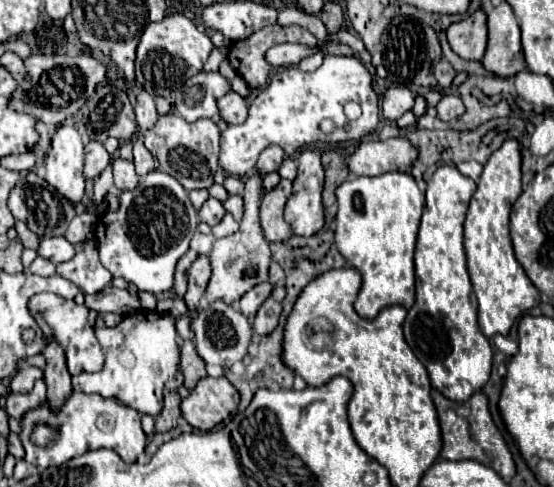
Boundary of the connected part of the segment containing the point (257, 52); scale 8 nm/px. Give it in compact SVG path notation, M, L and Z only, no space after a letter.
M275 24L259 32L253 32L243 40L233 42L229 50L229 62L251 88L259 88L267 82L267 76L271 72L271 66L265 62L267 48L271 48L273 44L285 44L285 42L305 44L309 48L315 48L319 44L317 38L301 26L281 28L279 24Z

